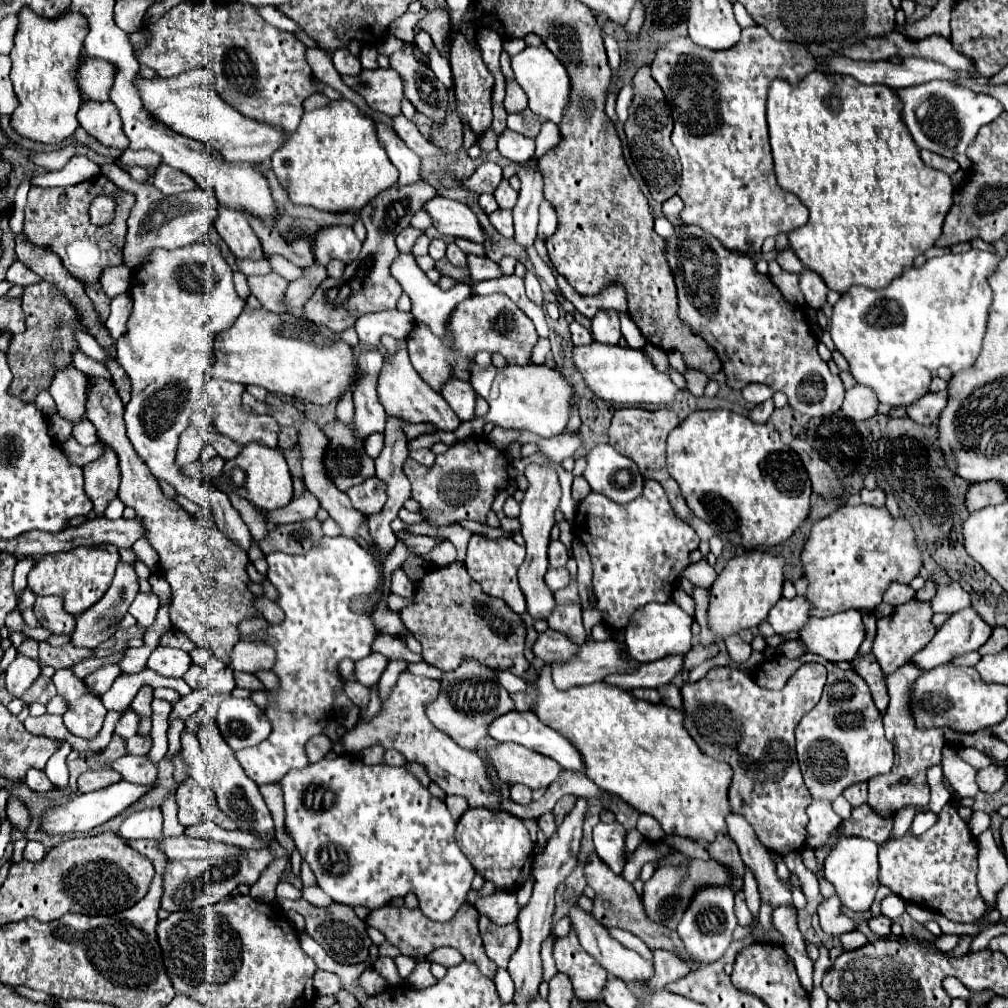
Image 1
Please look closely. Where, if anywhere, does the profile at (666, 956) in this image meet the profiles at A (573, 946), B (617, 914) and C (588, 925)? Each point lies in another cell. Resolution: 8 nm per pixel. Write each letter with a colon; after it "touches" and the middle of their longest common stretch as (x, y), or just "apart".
A: apart
B: touches (677, 953)
C: touches (653, 971)

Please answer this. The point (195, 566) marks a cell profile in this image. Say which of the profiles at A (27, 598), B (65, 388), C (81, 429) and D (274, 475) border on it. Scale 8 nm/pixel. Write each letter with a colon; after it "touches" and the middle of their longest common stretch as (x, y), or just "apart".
A: apart
B: touches (84, 395)
C: touches (94, 426)
D: apart

